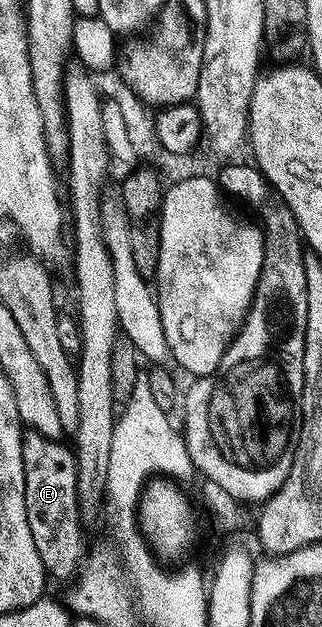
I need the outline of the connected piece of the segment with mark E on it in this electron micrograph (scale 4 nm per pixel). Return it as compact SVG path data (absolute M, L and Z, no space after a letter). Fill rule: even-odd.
M31 430L23 433L22 470L26 478L26 520L30 522L30 535L34 538L34 546L38 549L38 558L42 558L42 566L49 577L56 580L71 581L81 571L85 563L84 557L84 524L80 515L80 499L78 498L78 470L76 469L76 453L63 443L63 439L47 440L38 432Z

